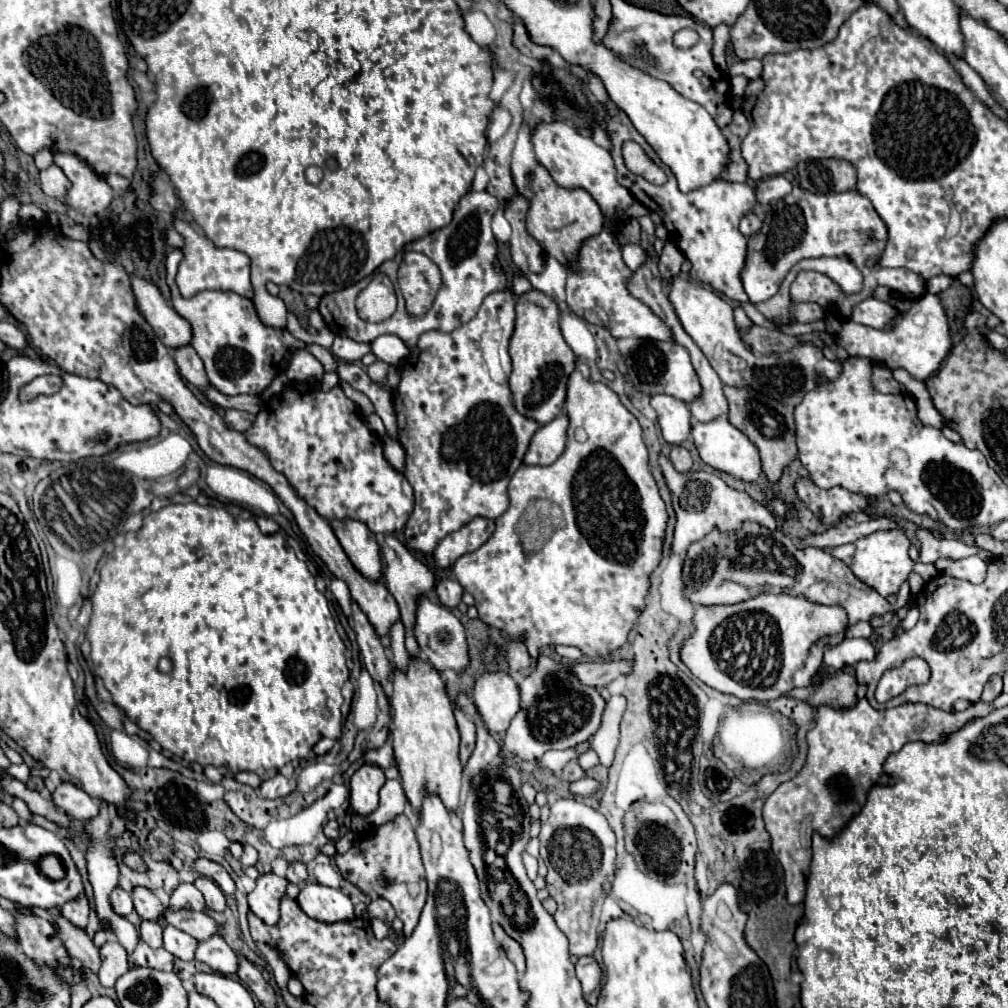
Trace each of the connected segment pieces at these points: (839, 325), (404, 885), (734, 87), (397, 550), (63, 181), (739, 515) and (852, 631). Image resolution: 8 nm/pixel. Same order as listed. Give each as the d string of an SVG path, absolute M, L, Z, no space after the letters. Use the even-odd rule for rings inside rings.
M926 292L922 298L914 300L910 310L902 314L902 318L892 326L892 330L874 330L862 324L856 324L852 320L840 320L836 316L828 316L826 320L826 332L836 338L836 342L850 354L850 356L866 356L878 364L884 364L890 370L904 368L908 370L916 380L926 380L932 376L946 354L950 352L950 328L948 318L944 314L944 308L936 294Z
M400 814L392 822L378 826L372 832L372 836L362 836L362 838L354 840L352 848L344 854L336 854L334 860L336 860L340 874L350 884L354 884L360 892L364 892L366 896L386 898L392 904L392 908L396 910L396 916L404 924L404 936L412 934L412 930L418 924L420 910L424 906L426 880L422 878L424 866L420 860L420 848L418 848L414 828L412 828L412 822L408 816ZM414 884L418 886L416 894L412 892Z
M732 76L730 78L730 90L732 90L732 94L734 96L742 96L744 94L744 90L746 90L746 86L748 86L748 78L746 76Z
M388 534L384 538L384 542L382 542L382 556L384 556L384 562L386 562L384 584L386 584L388 592L394 596L394 600L398 602L400 612L402 612L402 624L406 628L406 650L408 650L410 658L416 658L416 656L420 656L420 648L418 648L416 636L412 634L412 622L416 620L416 598L420 598L420 594L426 596L434 588L436 576L420 560L416 560L410 554L410 550L392 534Z
M52 164L50 168L46 168L46 170L40 172L40 184L42 184L42 190L44 190L46 196L58 198L58 200L64 200L64 194L72 186L68 182L66 174L56 164Z
M664 454L658 456L658 464L662 468L666 486L672 492L672 506L676 512L676 526L674 526L674 538L672 538L670 550L682 560L686 558L688 546L692 542L698 542L706 534L710 534L714 528L718 528L720 532L732 532L732 530L740 530L744 522L756 522L768 530L776 528L774 516L760 502L754 502L746 492L738 492L730 488L716 474L702 472L702 470L688 472L688 474L676 472L672 462Z
M860 621L858 624L846 628L846 636L864 636L864 638L869 639L873 631L874 629L869 622Z

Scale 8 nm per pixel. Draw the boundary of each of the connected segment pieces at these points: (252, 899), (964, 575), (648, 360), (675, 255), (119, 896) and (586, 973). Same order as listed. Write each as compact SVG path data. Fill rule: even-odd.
M262 874L256 880L254 892L248 894L250 910L256 914L264 924L274 926L280 918L280 900L284 896L288 882L284 878L278 878L276 874Z
M968 556L962 560L940 558L940 560L936 560L934 566L942 574L948 574L948 576L960 578L960 580L968 580L972 584L980 584L986 578L986 562L980 556Z
M642 340L634 350L630 350L630 356L626 358L626 374L628 374L628 382L634 388L638 388L644 396L670 394L678 400L692 402L694 398L700 396L702 390L688 352L676 342Z
M672 240L665 242L660 255L658 268L663 280L669 280L681 272L681 265L685 260L680 249Z
M122 888L112 890L112 898L110 898L110 902L112 902L112 910L116 910L116 914L120 914L120 916L126 916L126 914L130 914L130 912L134 910L130 894L124 892Z
M582 956L576 962L576 976L582 982L582 992L584 996L588 996L602 980L602 968L598 966L594 956Z

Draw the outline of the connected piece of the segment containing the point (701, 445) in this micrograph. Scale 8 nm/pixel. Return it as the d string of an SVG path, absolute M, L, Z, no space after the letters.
M714 418L712 422L692 422L692 438L694 444L698 448L700 458L722 472L728 472L744 482L754 482L760 478L762 474L762 464L760 464L760 454L756 450L756 446L748 440L748 436L744 432L740 432L736 426L732 426L728 422L728 418Z

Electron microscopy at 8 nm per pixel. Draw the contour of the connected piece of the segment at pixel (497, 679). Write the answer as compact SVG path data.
M486 670L474 686L472 698L490 732L502 734L520 710L520 690L508 672Z

